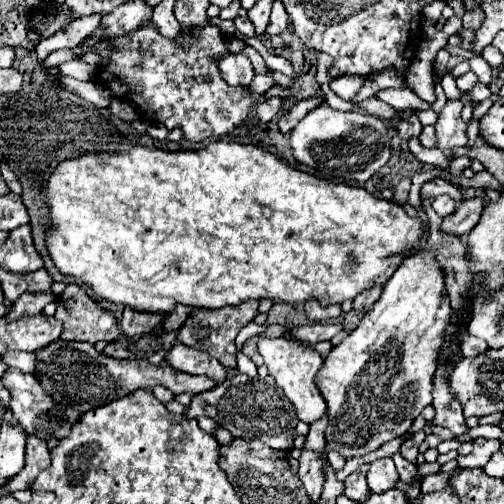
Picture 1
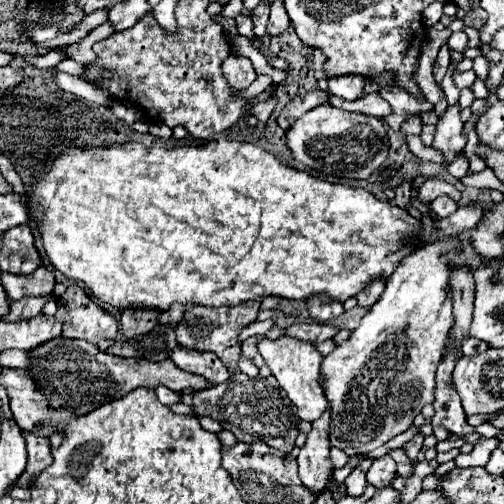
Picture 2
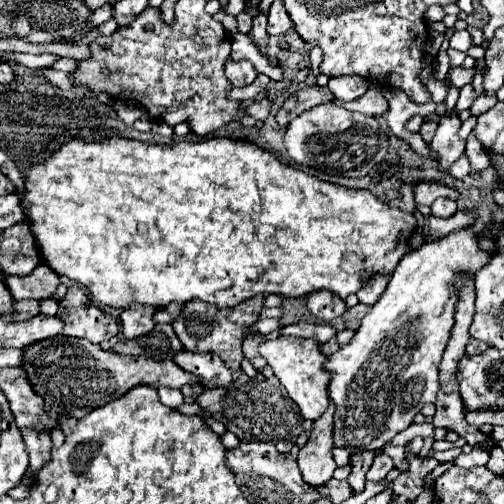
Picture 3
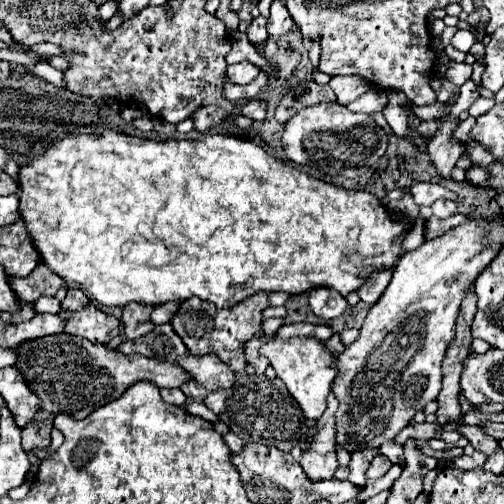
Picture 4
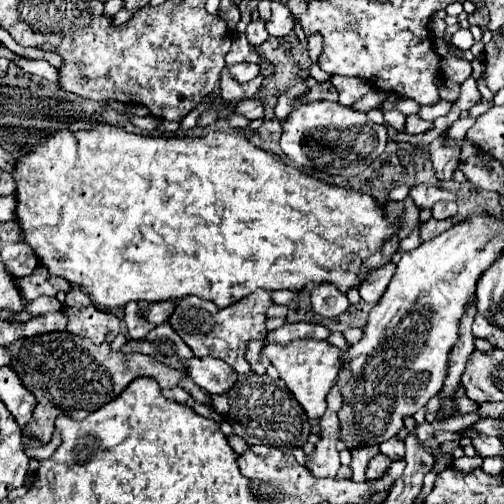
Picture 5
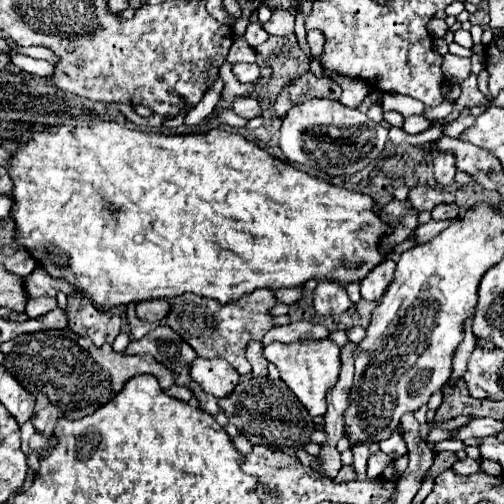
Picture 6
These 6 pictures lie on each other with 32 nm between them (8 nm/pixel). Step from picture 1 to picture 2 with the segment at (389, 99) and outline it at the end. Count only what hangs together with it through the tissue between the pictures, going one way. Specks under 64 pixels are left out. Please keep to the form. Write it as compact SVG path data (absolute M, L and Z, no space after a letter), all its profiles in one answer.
M384 88L384 90L380 90L380 96L392 106L392 114L386 118L386 122L396 132L400 132L400 124L404 122L404 118L434 109L434 104L426 101L420 102L414 94L410 96L402 88Z

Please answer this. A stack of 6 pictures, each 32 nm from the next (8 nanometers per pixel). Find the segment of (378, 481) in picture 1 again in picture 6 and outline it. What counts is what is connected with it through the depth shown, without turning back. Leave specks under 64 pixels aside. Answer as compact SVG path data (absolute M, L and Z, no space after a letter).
M376 452L370 460L368 460L368 478L380 478L382 470L390 464L392 460L388 456L384 456L384 452Z

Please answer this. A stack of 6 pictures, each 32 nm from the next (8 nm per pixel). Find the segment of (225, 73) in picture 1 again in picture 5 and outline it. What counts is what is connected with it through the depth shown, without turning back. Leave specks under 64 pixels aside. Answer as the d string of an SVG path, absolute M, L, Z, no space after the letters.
M242 62L242 64L234 64L234 66L228 66L232 78L240 84L246 84L250 80L254 80L258 74L260 74L260 66L258 64L248 64L248 62Z

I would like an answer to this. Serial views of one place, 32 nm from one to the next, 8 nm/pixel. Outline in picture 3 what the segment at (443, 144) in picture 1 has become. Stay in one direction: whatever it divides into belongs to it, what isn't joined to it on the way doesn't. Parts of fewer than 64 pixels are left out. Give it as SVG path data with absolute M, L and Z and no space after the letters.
M450 110L448 114L444 114L438 122L438 130L436 130L436 136L434 136L430 148L438 154L438 162L444 170L448 170L464 154L466 140L462 140L458 136L460 126L462 126L462 122L460 122L456 110Z

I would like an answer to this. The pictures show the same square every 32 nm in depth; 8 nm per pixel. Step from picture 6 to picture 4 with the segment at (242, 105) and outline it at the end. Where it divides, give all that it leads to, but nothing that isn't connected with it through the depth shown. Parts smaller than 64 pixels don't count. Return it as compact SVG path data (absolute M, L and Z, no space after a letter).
M252 100L242 106L242 114L254 120L264 120L266 118L266 102L262 100Z

